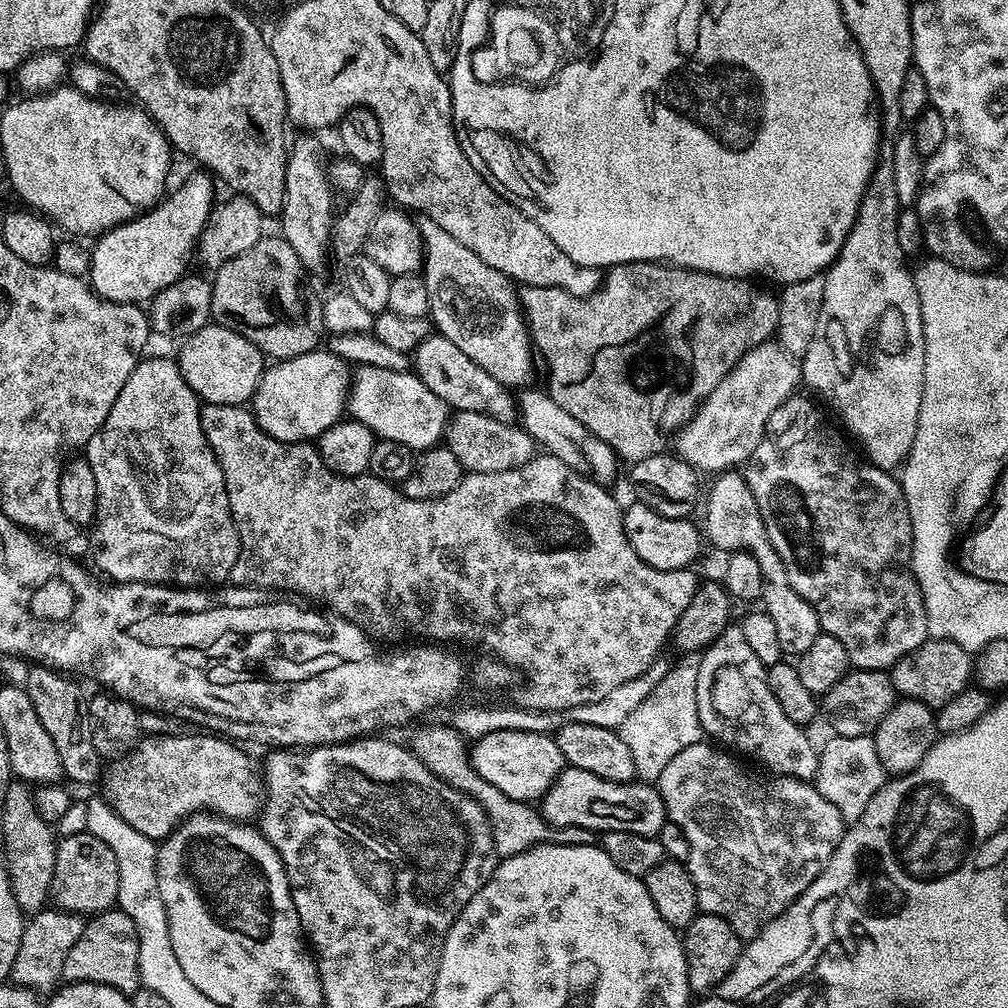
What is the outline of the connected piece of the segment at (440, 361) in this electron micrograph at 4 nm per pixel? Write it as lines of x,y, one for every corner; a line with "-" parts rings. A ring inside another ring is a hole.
439,334
427,336
414,353
414,372
424,385
434,390
434,394
438,394
438,398
443,404
447,404
449,409
486,414
498,422
507,424
512,424
517,419
517,397
493,376
486,374
482,366
466,358
466,354
462,354
462,350
458,350
458,346
450,342
450,338

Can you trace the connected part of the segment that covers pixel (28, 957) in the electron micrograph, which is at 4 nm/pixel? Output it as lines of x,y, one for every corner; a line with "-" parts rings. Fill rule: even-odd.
52,906
45,908
43,912
35,913
24,925
22,942
14,958
11,983
21,984
23,988
31,989
37,994
51,993
61,983
62,962
66,962
66,954
70,954
70,946
78,942
85,923
83,915
57,910

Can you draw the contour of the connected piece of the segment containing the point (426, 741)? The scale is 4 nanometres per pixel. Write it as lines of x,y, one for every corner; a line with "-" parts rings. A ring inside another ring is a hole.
447,723
432,724
429,728
420,728
416,732
416,737
410,743
410,751
416,755
422,763
442,782
446,782
457,792
465,792
470,798
474,798
482,806
482,810
486,814
486,818
492,827
492,837
496,843
497,857
503,858
513,856
519,852
525,852
526,849
532,848
535,844
565,844
566,846
590,846
596,844
598,840
597,833
591,832
589,828
582,826
554,826
547,824
539,811
527,800
515,800
506,794
502,794
502,790
498,790
498,786
490,786
490,782
486,782
486,778
482,778
482,774
478,774
478,770
474,770
472,758
470,755
469,745
463,736
456,732

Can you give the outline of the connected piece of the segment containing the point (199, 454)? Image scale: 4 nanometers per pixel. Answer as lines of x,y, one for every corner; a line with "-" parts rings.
152,356
141,359
136,369
126,378
126,386
118,394
106,422
89,438
86,445
86,459
90,470
94,470
94,478
98,482
98,502
96,503
96,518
91,525
92,531
92,560
108,575
112,582
146,583
175,586
179,589
207,589
210,584
223,585
234,570
234,562
238,562
240,553
240,539
234,518
230,514
230,502
226,494
226,486
222,478
222,470
218,466
216,456
206,442
206,434
202,430
200,410
202,401
182,378
180,365
168,356

